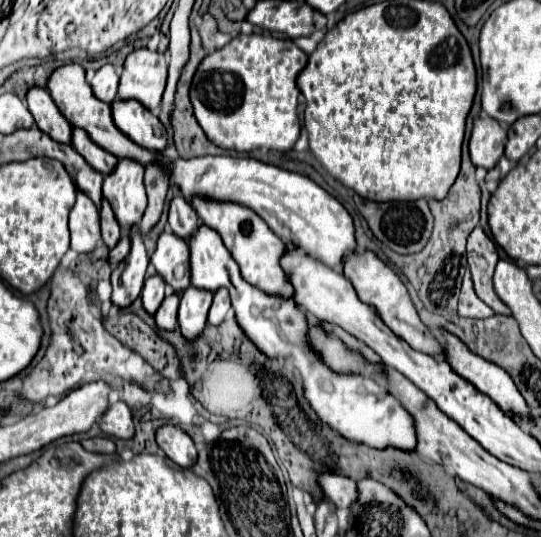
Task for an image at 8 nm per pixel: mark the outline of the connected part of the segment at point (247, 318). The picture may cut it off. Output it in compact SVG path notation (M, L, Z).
M201 225L197 229L197 235L189 239L189 247L191 247L191 285L211 293L215 293L221 287L229 291L231 305L235 309L241 331L265 357L291 359L293 367L301 373L303 395L321 423L329 425L341 437L357 441L371 449L383 451L393 447L401 451L415 451L417 431L413 415L377 381L359 375L329 373L329 367L325 367L305 343L305 333L307 333L305 315L297 309L297 305L291 299L277 299L249 285L241 277L235 259L221 243L217 231Z

